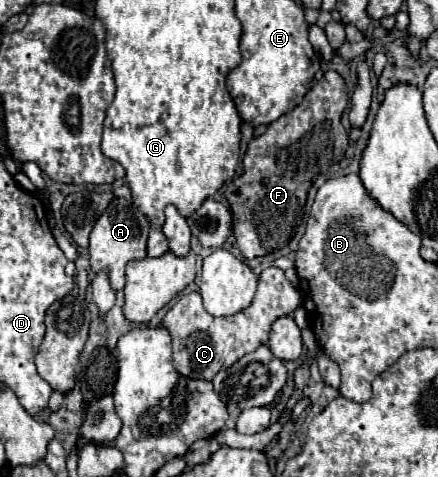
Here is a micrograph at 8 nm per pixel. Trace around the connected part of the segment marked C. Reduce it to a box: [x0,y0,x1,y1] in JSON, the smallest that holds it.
[162,267,300,381]

